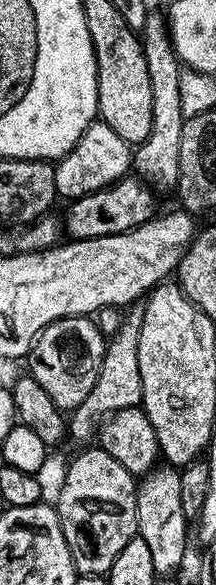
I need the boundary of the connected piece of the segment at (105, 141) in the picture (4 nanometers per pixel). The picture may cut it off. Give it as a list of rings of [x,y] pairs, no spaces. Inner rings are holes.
[[[95,120],[80,136],[80,140],[68,151],[63,158],[57,159],[54,166],[54,183],[59,195],[66,200],[83,198],[86,194],[95,194],[105,186],[119,182],[127,177],[132,170],[131,143],[120,140],[112,128],[101,120]]]

